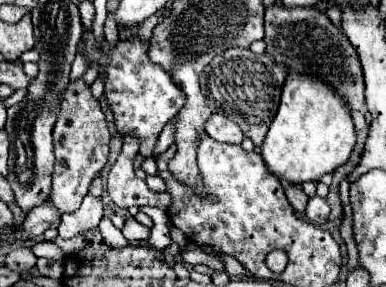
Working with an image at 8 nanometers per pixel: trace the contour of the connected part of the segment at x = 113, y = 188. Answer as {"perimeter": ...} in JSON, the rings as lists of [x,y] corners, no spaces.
{"perimeter":[[[124,136],[124,148],[116,160],[116,164],[112,166],[110,174],[108,174],[108,184],[106,190],[112,198],[112,202],[118,208],[130,208],[130,206],[158,206],[162,210],[168,208],[170,198],[166,192],[158,194],[148,190],[146,182],[140,180],[134,174],[134,166],[132,166],[132,158],[138,154],[138,140],[134,136]]]}

